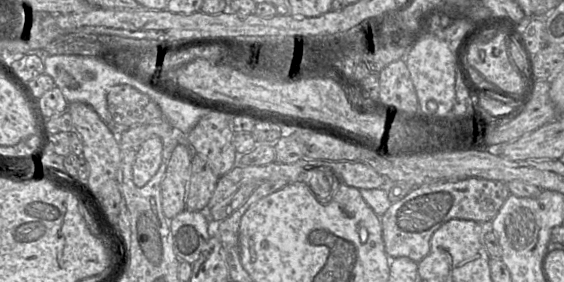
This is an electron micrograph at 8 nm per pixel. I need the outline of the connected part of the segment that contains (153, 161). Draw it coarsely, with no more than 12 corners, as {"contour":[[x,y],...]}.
{"contour":[[159,137],[145,140],[133,164],[133,182],[144,187],[162,162]]}

